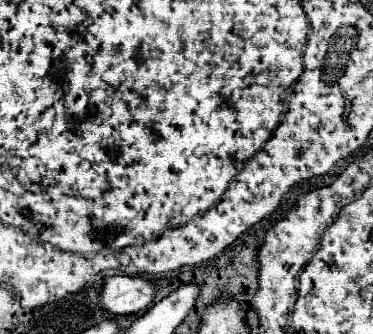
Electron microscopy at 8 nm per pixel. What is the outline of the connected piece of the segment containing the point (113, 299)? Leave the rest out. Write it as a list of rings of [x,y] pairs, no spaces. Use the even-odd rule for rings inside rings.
[[[106,277],[98,305],[112,315],[130,315],[146,309],[152,303],[154,293],[154,285],[142,277]]]

